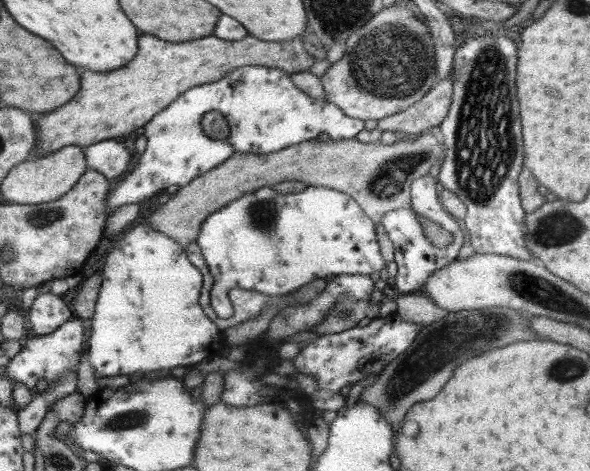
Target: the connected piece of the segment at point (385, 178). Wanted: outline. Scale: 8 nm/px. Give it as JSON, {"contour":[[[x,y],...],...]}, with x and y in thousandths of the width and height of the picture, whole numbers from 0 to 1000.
{"contour":[[[737,280],[710,287],[698,301],[668,301],[661,308],[647,306],[644,299],[614,304],[603,293],[595,297],[576,295],[573,299],[561,295],[556,301],[536,295],[514,299],[476,321],[451,327],[400,323],[393,335],[380,342],[378,348],[332,374],[319,393],[293,401],[290,420],[256,454],[249,473],[258,486],[300,512],[315,531],[317,520],[322,520],[324,512],[332,512],[337,501],[339,482],[347,463],[356,452],[380,439],[386,429],[410,418],[415,410],[429,408],[437,397],[447,397],[447,393],[464,393],[464,389],[478,389],[478,384],[515,384],[522,395],[549,395],[592,414],[607,429],[615,450],[641,478],[654,450],[697,442],[698,386],[729,367],[729,355],[741,344],[747,344],[751,335],[753,312],[747,293]]]}

